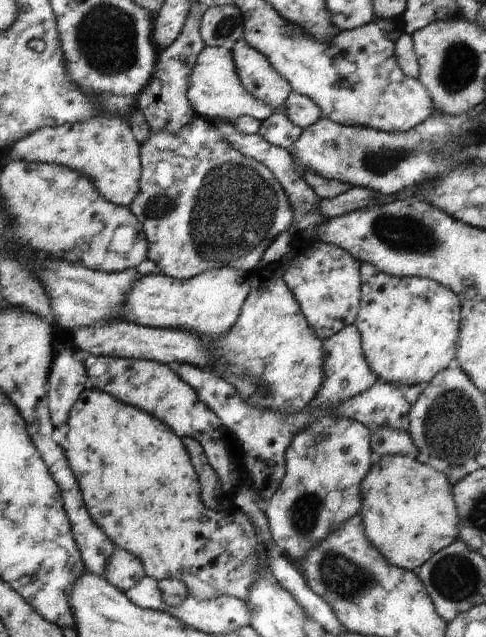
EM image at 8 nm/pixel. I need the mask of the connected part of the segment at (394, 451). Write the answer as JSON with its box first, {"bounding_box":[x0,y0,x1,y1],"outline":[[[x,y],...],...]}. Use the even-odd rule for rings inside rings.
{"bounding_box":[369,427,419,458],"outline":[[[386,427],[376,429],[371,433],[369,445],[373,457],[408,455],[414,458],[419,454],[406,431],[392,430]]]}

